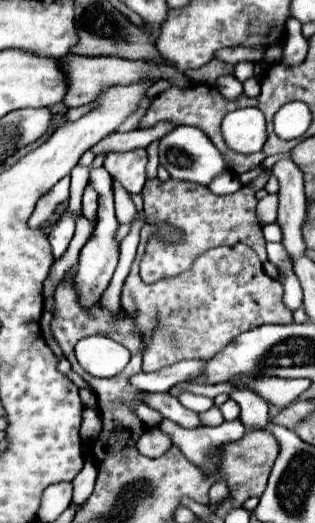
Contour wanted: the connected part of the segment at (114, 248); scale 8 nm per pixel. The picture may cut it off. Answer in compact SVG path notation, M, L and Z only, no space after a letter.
M100 167L90 172L88 182L98 194L97 228L95 228L95 236L81 250L79 268L77 268L77 276L75 276L77 300L85 310L91 310L97 304L97 300L101 300L101 296L103 296L105 288L109 286L109 280L117 268L117 258L119 258L119 244L115 240L119 222L115 218L115 206L113 206L112 177L104 167Z

